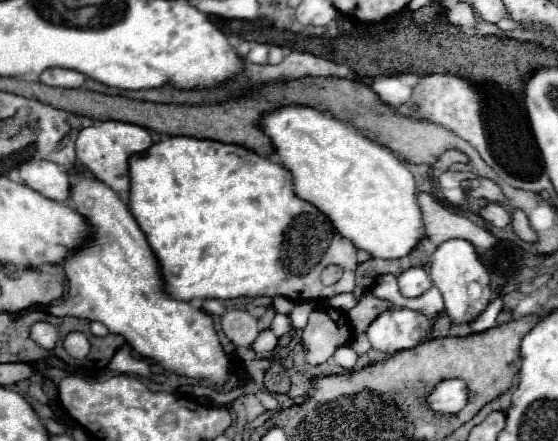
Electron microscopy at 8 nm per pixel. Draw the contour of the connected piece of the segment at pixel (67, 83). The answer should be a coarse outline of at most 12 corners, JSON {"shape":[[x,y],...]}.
{"shape":[[49,68],[41,74],[47,86],[81,88],[87,76],[77,70]]}

